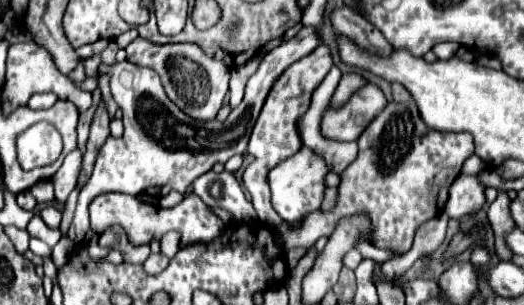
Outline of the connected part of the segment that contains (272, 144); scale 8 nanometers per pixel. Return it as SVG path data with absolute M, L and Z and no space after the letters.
M317 46L311 54L301 58L299 62L291 64L283 72L283 76L279 76L279 80L275 82L275 88L271 88L271 92L265 100L265 106L259 114L259 120L257 120L253 132L251 132L247 154L253 156L253 162L243 172L243 186L251 194L251 204L255 206L255 212L257 212L257 216L263 224L269 224L269 226L281 224L281 220L279 220L277 212L273 210L271 203L271 190L269 184L267 184L267 174L279 162L287 160L289 156L293 156L303 146L297 122L309 110L311 96L313 96L315 88L323 82L323 78L329 74L331 66L333 66L333 60L331 60L327 46Z

